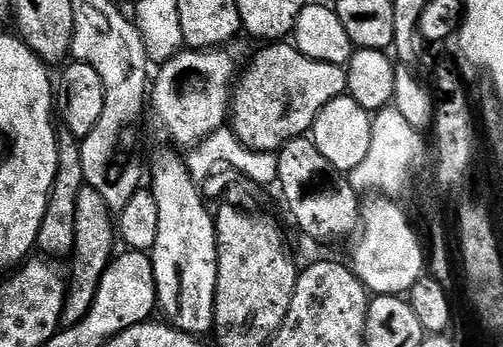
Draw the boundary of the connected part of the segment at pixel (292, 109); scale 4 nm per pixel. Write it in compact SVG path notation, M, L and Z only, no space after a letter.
M274 42L263 48L237 77L230 97L228 128L244 147L277 153L289 140L306 136L328 102L347 95L346 69L306 57L290 42Z

